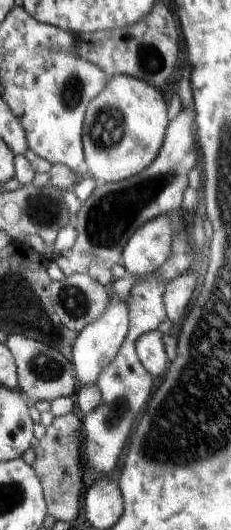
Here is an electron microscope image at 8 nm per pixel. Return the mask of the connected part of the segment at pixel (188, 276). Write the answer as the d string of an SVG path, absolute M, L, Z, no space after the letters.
M192 271L167 282L163 299L167 317L171 322L176 322L182 318L184 310L188 308L188 304L192 300L194 286L196 286L196 278L194 278Z

